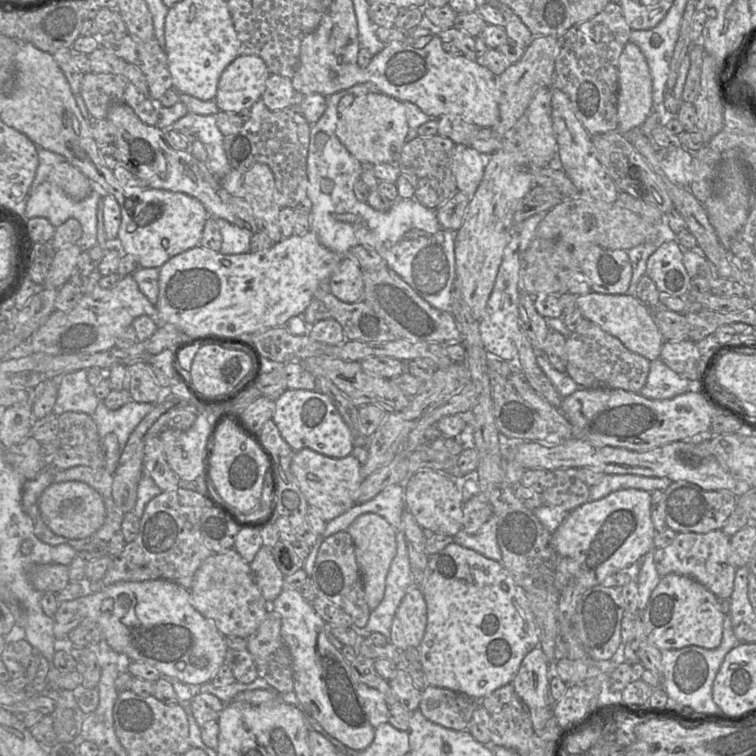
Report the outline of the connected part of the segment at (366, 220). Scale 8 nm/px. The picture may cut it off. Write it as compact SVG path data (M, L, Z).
M367 82L328 96L325 112L316 123L311 125L307 156L309 180L307 198L312 201L311 230L326 248L339 255L348 255L351 248L357 245L371 246L383 258L385 265L396 272L422 299L434 308L450 312L452 286L457 278L455 232L445 229L439 223L435 210L425 207L414 198L397 199L393 201L389 211L381 212L373 209L366 202L359 201L354 194L353 187L360 179L362 163L349 153L335 134L339 119L337 106L340 99L348 94L358 96L372 92L379 92L379 90L374 84Z

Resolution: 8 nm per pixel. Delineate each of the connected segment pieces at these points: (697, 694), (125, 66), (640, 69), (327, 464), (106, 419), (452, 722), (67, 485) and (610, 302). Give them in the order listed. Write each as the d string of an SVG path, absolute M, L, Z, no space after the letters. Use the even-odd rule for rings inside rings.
M729 615L724 616L723 637L719 647L705 649L699 646L688 646L677 650L661 650L663 672L661 687L675 703L690 707L697 714L717 714L730 717L721 711L712 698L714 679L726 655L740 643L736 638Z
M98 47L88 55L90 70L93 73L112 73L128 79L141 93L149 96L148 83L143 72L110 52L104 47Z
M629 41L618 62L618 131L626 133L639 128L651 112L652 99L652 79L647 61L636 44Z
M312 449L295 451L290 470L309 505L320 509L322 517L328 522L351 508L357 500L362 480L362 464L352 455L331 458Z
M102 401L91 415L102 440L107 434L117 436L120 450L140 421L152 410L154 404L129 401L117 410L109 410Z
M428 685L421 691L418 710L431 722L456 731L466 730L480 702L461 692Z
M81 481L51 483L38 500L38 510L44 524L56 535L67 539L92 536L105 520L105 505L100 494Z
M590 292L575 296L576 306L585 319L597 324L603 331L618 338L631 352L649 361L659 359L664 344L653 312L634 295L610 295Z

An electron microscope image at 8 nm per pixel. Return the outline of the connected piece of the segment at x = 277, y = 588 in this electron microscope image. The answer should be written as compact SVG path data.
M262 545L249 565L265 600L275 600L284 587L285 576L277 566L271 548Z

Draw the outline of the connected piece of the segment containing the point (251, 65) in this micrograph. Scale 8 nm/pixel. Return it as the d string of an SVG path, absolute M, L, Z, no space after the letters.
M238 55L222 72L214 102L223 112L247 112L261 100L270 74L261 57Z

